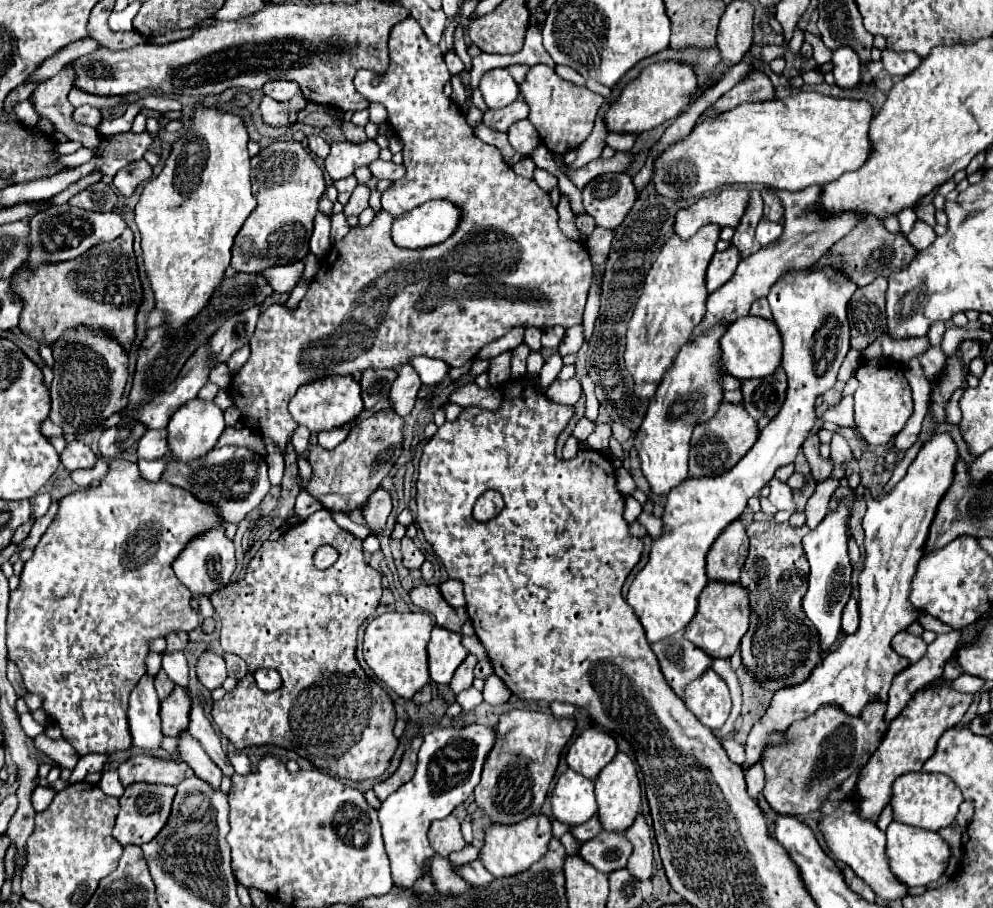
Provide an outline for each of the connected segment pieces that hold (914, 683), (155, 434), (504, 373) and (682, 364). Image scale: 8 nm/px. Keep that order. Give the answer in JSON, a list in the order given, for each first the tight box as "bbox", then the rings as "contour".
[{"bbox":[885,630,961,722],"contour":[[[953,630],[951,640],[947,636],[937,636],[929,644],[925,658],[921,658],[917,664],[911,664],[909,668],[905,668],[893,678],[889,688],[887,712],[885,712],[887,722],[891,722],[909,704],[909,700],[917,690],[937,682],[937,678],[943,674],[945,662],[953,656],[959,640],[961,640],[961,630]]]},{"bbox":[137,430,167,460],"contour":[[[147,430],[137,442],[139,460],[157,460],[167,454],[167,432],[165,430]]]},{"bbox":[489,352,511,386],"contour":[[[503,352],[491,360],[489,366],[489,382],[491,386],[503,384],[511,376],[511,352]]]},{"bbox":[635,326,727,494],"contour":[[[727,326],[713,330],[713,334],[701,334],[689,340],[677,352],[671,368],[665,372],[655,398],[649,402],[641,428],[635,434],[635,448],[641,458],[641,470],[651,486],[653,494],[669,494],[669,490],[681,484],[687,474],[689,440],[697,424],[709,422],[723,402],[723,362],[719,354],[719,342]]]}]

